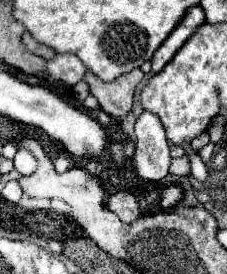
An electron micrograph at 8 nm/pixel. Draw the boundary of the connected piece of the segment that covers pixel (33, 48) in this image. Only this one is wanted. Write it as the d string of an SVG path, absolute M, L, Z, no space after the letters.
M24 32L24 36L22 36L22 42L24 42L24 46L32 52L32 54L36 54L36 56L42 56L42 58L52 58L56 52L50 48L50 46L44 46L44 44L40 44L40 42L36 42L28 32Z

